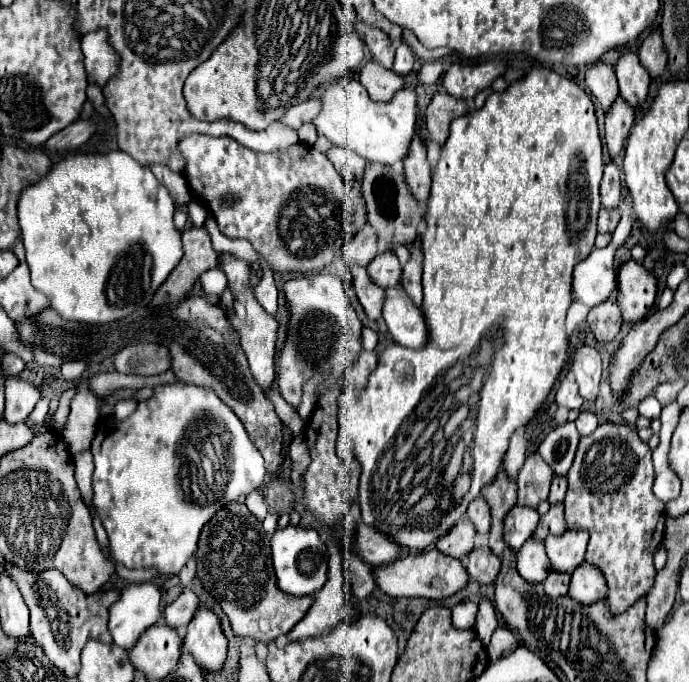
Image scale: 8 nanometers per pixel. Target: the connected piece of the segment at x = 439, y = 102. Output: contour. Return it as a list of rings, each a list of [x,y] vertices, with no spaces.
[[[438,91],[426,109],[428,139],[436,141],[438,145],[444,145],[448,139],[448,129],[452,119],[466,113],[468,113],[468,103],[464,99],[456,99],[444,91]]]

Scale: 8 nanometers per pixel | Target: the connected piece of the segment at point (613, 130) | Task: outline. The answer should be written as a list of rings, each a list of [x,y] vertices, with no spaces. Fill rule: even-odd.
[[[618,97],[612,109],[606,113],[606,127],[604,127],[610,157],[616,157],[624,149],[624,141],[632,125],[634,125],[634,109],[622,97]]]

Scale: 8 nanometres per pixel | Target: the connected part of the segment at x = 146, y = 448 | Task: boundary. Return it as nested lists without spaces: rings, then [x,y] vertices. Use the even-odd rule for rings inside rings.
[[[174,383],[174,385],[162,385],[162,387],[158,387],[156,393],[154,393],[154,397],[150,397],[150,399],[146,399],[146,401],[140,401],[140,403],[138,403],[138,409],[136,409],[128,419],[124,419],[124,421],[118,421],[116,417],[104,419],[104,421],[100,423],[100,427],[98,427],[98,431],[96,431],[94,441],[92,441],[92,457],[94,457],[94,475],[92,475],[94,505],[96,505],[96,511],[98,511],[98,517],[100,517],[104,529],[106,529],[106,533],[108,533],[110,549],[112,549],[114,559],[120,561],[122,565],[126,565],[128,569],[156,569],[160,575],[166,575],[166,577],[178,575],[180,569],[186,565],[186,561],[194,555],[202,525],[220,509],[220,505],[226,503],[226,501],[234,501],[234,499],[238,499],[240,495],[248,495],[252,489],[258,489],[258,487],[264,483],[264,477],[266,477],[267,472],[266,469],[264,469],[264,459],[260,457],[260,451],[252,445],[252,441],[250,441],[250,437],[248,437],[248,433],[246,433],[242,421],[236,417],[236,413],[232,413],[232,409],[228,409],[228,405],[224,405],[224,403],[216,397],[216,393],[214,393],[212,389],[204,389],[204,387],[198,387],[198,385],[186,385],[186,383]],[[204,417],[208,417],[208,419],[212,417],[212,419],[216,419],[218,423],[224,423],[224,429],[226,429],[226,431],[230,433],[230,437],[232,437],[232,441],[230,441],[230,445],[228,445],[228,457],[232,457],[232,477],[228,477],[228,485],[224,485],[224,497],[222,497],[220,503],[216,503],[216,505],[200,505],[200,501],[194,499],[194,489],[190,487],[192,483],[184,483],[184,477],[192,477],[192,471],[190,471],[190,467],[188,467],[188,457],[182,457],[184,451],[178,451],[178,457],[180,457],[180,459],[176,457],[176,449],[180,449],[180,445],[184,445],[184,433],[188,433],[188,429],[192,429],[192,425],[202,425],[202,423],[204,423]],[[176,469],[180,469],[180,485],[182,485],[182,489],[188,493],[188,499],[194,501],[194,503],[198,503],[198,505],[188,505],[188,501],[184,501],[184,497],[180,497],[180,485],[176,485]]]

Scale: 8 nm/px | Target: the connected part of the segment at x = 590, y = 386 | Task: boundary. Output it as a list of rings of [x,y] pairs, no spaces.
[[[592,345],[576,347],[570,357],[570,371],[580,387],[580,395],[588,401],[594,401],[598,397],[600,373],[602,373],[602,361],[598,349]]]

